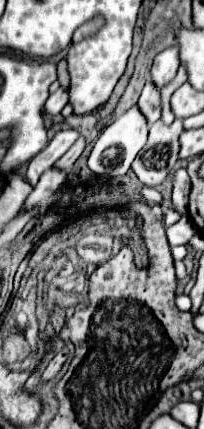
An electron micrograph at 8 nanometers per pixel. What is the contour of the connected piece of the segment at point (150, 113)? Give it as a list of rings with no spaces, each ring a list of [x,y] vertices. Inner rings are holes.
[[[146,82],[144,94],[140,94],[140,100],[138,100],[138,108],[146,116],[148,124],[160,119],[160,92],[154,88],[152,82]],[[146,92],[150,92],[150,94],[146,94]]]

